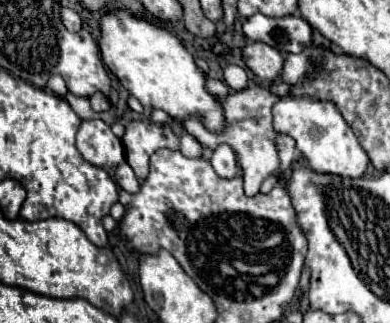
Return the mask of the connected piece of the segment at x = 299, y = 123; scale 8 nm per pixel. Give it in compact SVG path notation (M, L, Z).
M284 98L272 106L272 116L274 130L288 134L296 140L298 152L304 156L312 170L322 174L340 174L348 178L360 178L366 172L370 160L334 102L314 98Z

